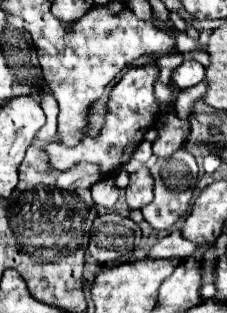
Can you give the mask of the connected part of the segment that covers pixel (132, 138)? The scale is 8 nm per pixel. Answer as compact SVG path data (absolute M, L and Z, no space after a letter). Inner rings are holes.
M148 64L148 66L142 66L142 68L130 68L124 74L124 78L114 86L114 90L110 94L106 124L102 128L102 132L98 134L98 138L84 138L80 144L76 144L72 148L62 146L58 142L52 142L44 148L50 156L52 168L68 170L76 162L86 160L86 162L98 164L104 174L110 174L114 168L126 164L130 160L132 152L136 150L136 146L144 140L146 130L156 126L162 118L160 108L158 108L156 98L154 98L154 80L156 78L158 78L156 64Z

